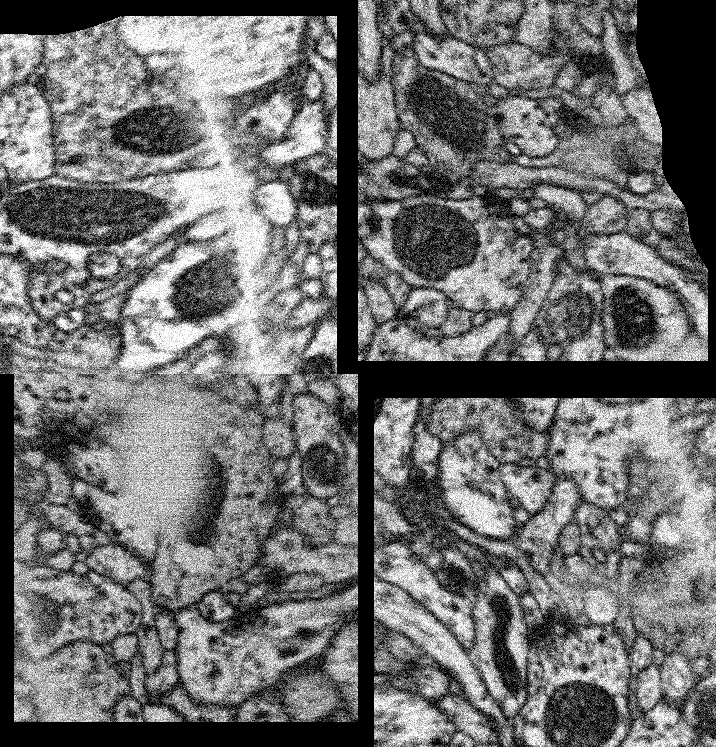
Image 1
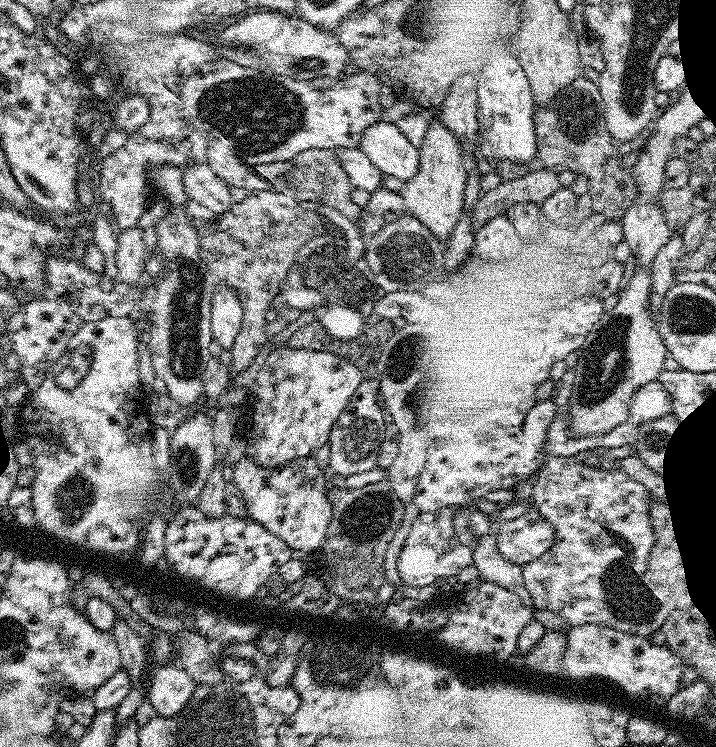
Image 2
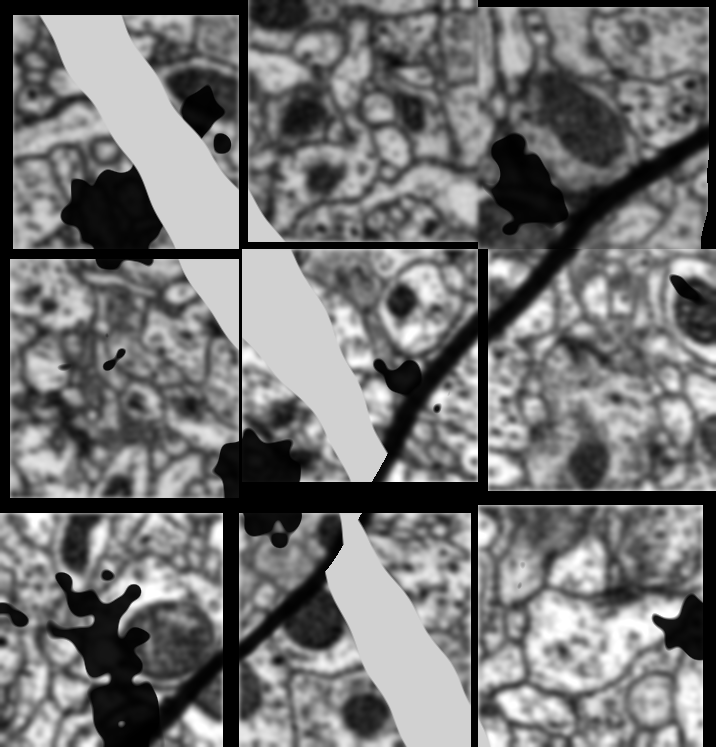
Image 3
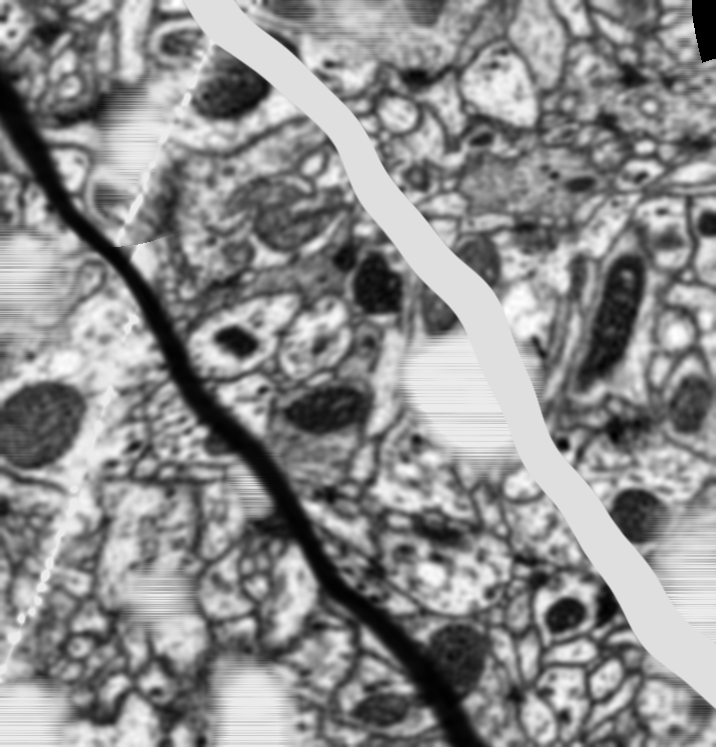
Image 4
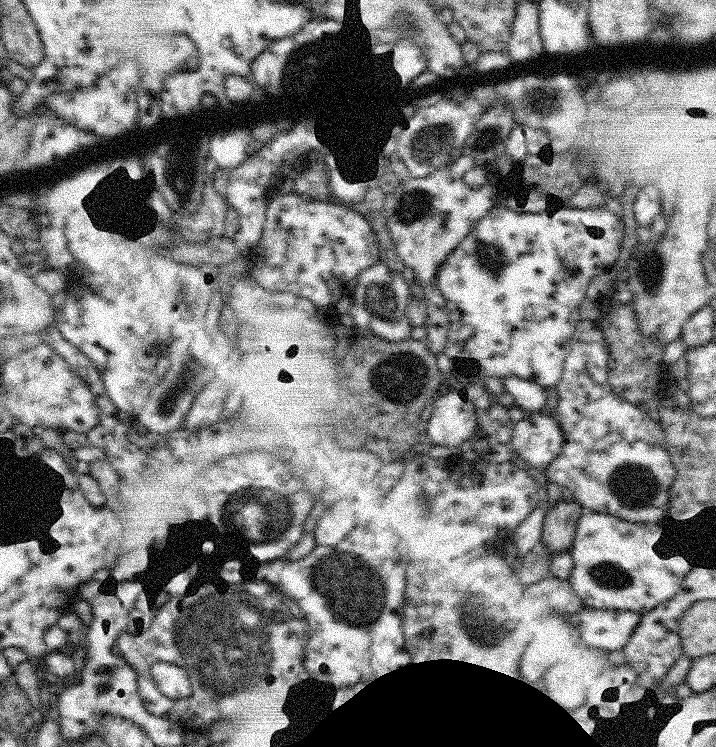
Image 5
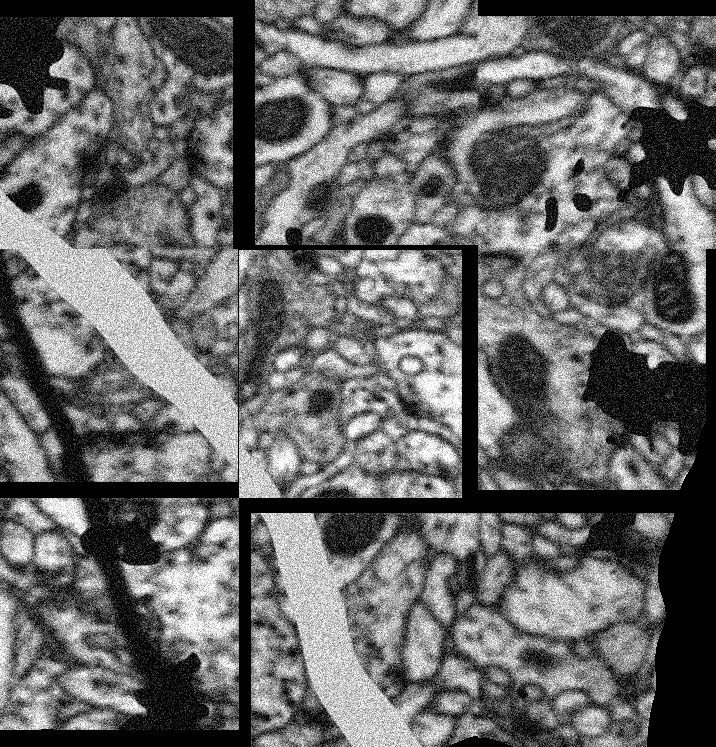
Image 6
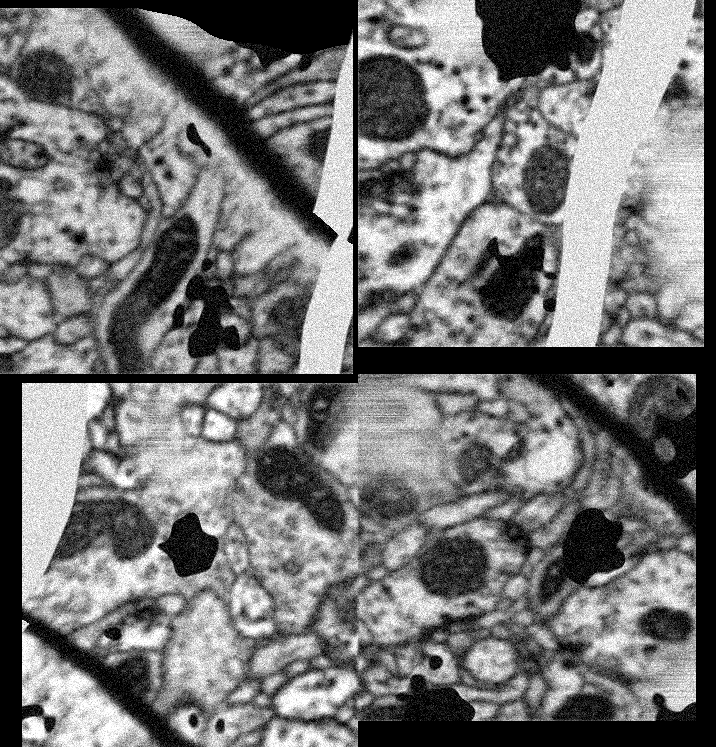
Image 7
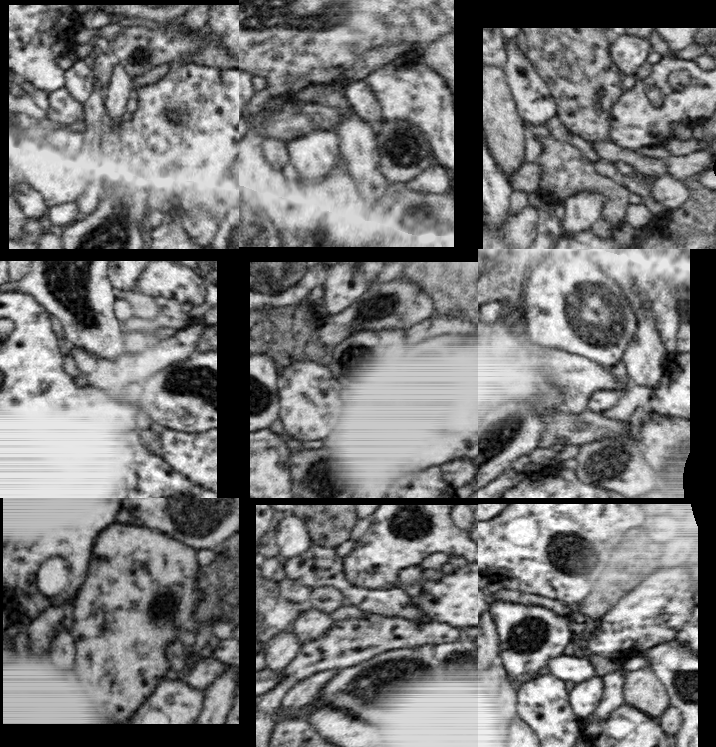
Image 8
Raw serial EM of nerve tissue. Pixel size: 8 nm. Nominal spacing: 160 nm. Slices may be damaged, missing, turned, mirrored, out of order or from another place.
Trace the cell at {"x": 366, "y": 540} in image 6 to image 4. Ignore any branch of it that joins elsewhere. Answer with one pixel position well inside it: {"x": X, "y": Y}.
{"x": 456, "y": 576}

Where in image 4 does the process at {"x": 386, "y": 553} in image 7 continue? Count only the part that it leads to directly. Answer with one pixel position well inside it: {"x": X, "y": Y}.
{"x": 386, "y": 276}

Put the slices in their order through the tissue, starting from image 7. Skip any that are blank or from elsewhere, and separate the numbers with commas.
7, 8, 4, 2, 5, 3, 1, 6

